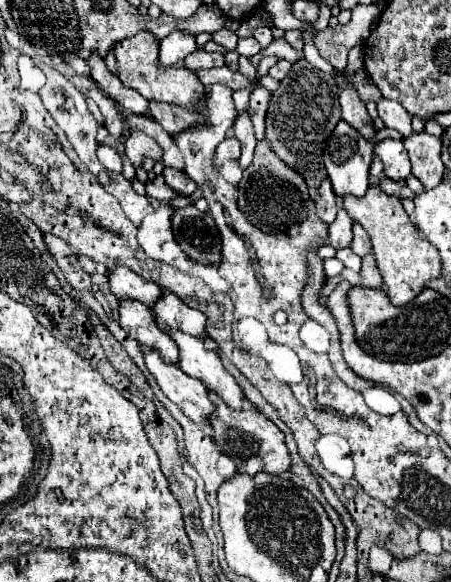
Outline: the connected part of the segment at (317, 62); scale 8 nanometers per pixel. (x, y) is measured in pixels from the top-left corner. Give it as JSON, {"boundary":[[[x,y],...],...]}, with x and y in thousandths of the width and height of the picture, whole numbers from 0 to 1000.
{"boundary":[[[672,55],[676,58],[676,69],[685,69],[685,76],[676,76],[676,82],[672,82],[672,93],[676,93],[676,103],[685,107],[685,110],[694,110],[698,117],[707,117],[707,120],[716,120],[716,124],[729,124],[729,127],[738,127],[738,134],[747,131],[743,124],[743,117],[729,110],[729,107],[721,107],[707,93],[703,93],[703,86],[698,86],[698,76],[694,76],[694,65],[690,65],[690,58],[681,58],[681,55]]]}

